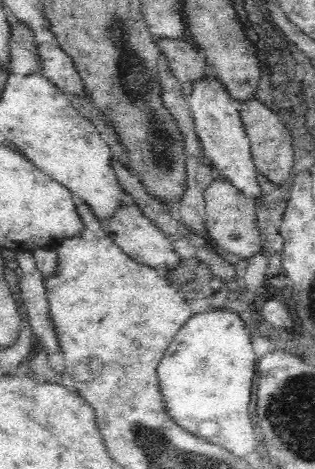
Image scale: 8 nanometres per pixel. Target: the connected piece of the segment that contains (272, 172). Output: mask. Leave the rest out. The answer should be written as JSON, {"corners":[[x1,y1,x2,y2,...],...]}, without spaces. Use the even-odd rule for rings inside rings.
{"corners":[[256,98,248,99,239,105,240,116,251,142,251,151,258,172,277,185,290,184,291,170,295,153,292,151,290,131,280,117]]}

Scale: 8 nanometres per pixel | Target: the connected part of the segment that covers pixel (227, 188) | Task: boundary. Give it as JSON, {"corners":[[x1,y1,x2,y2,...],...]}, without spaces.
{"corners":[[220,176,210,183,205,192,204,226,208,238,219,251,236,254,240,260,248,260,260,253,260,231,257,226,256,205,245,197,230,181]]}

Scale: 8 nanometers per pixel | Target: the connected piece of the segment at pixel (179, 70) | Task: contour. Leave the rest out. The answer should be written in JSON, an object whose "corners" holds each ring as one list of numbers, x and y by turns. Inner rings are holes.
{"corners":[[160,39,159,49,168,59,171,71,181,82,195,83,208,76,209,65,205,53,194,48,192,43,184,39]]}

